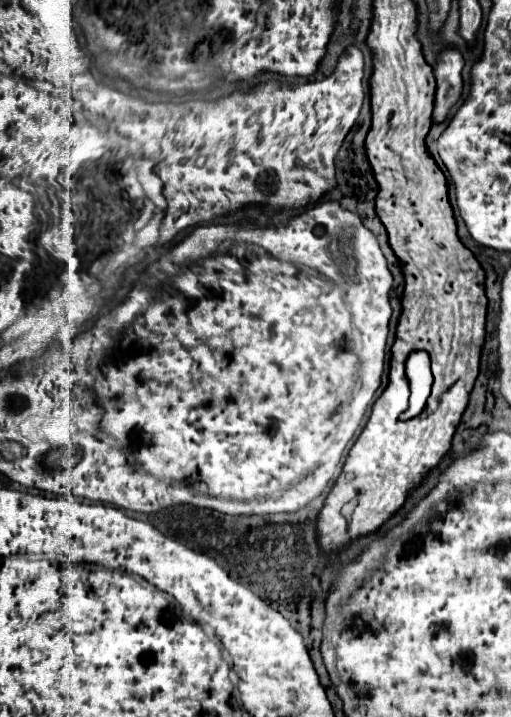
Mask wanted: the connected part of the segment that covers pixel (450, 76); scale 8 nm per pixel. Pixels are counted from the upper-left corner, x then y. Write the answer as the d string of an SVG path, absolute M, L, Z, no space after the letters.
M448 47L440 53L438 57L438 63L434 67L434 77L436 77L436 107L434 107L434 113L432 113L432 119L434 123L442 123L450 109L456 105L456 101L460 99L462 95L462 77L460 77L460 71L462 71L462 55Z

